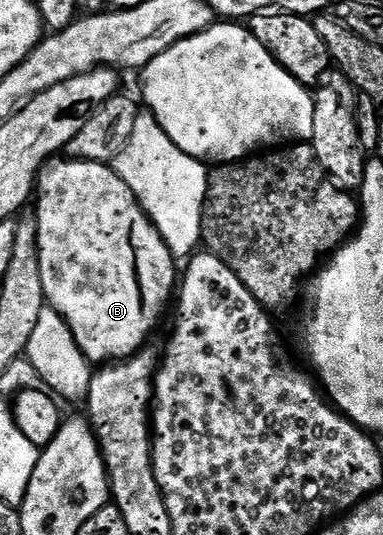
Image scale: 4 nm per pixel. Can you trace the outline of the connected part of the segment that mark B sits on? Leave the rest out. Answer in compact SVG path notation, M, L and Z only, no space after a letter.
M54 157L41 169L35 188L35 214L39 225L39 269L43 273L43 293L48 306L59 313L61 321L71 329L71 337L75 337L75 345L85 354L85 358L93 365L108 365L114 361L128 359L130 355L141 350L150 342L149 334L157 327L165 306L170 306L179 283L179 263L173 258L171 249L167 249L165 238L155 229L155 225L147 217L147 213L139 205L135 193L127 189L127 181L119 177L112 166L107 163L92 163L82 159Z

